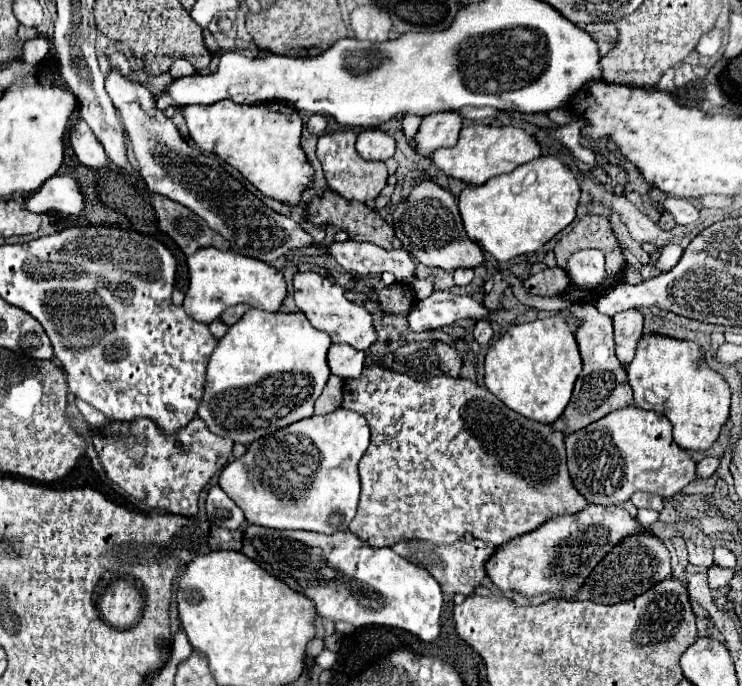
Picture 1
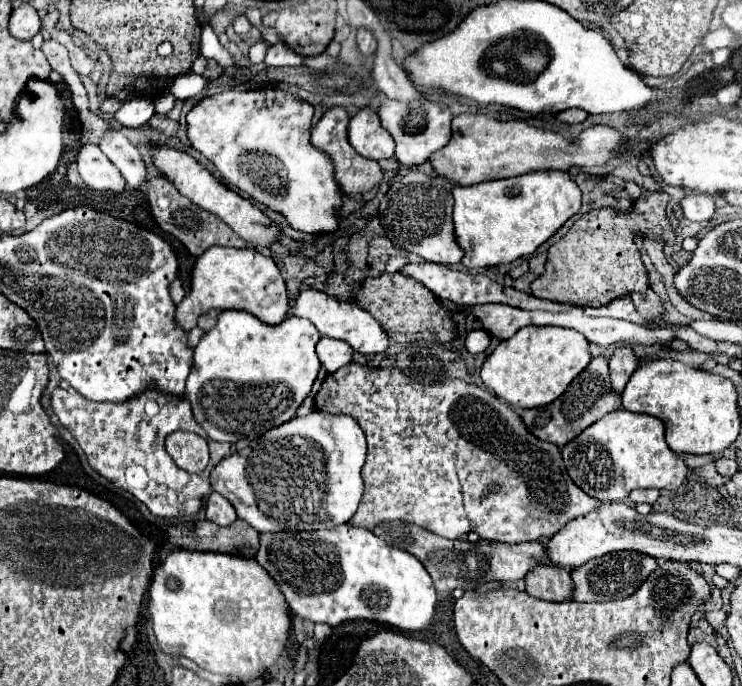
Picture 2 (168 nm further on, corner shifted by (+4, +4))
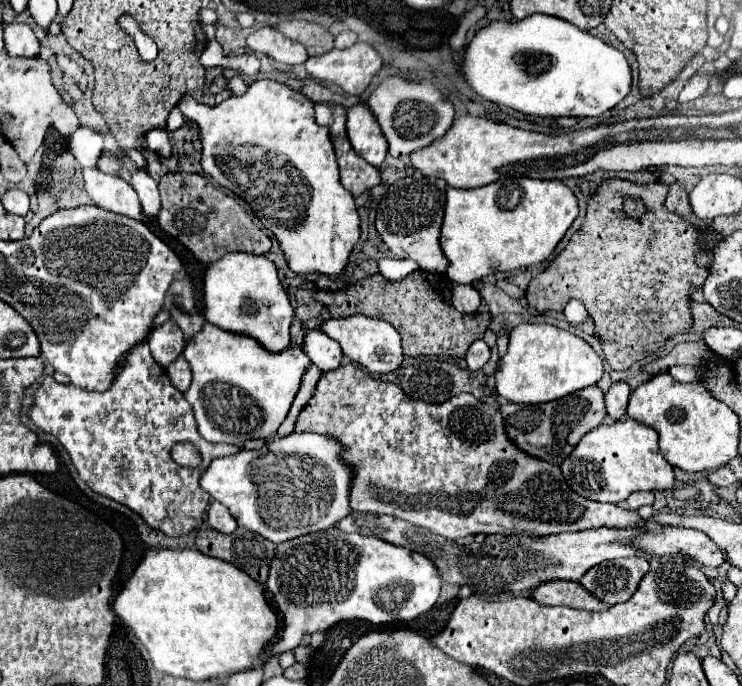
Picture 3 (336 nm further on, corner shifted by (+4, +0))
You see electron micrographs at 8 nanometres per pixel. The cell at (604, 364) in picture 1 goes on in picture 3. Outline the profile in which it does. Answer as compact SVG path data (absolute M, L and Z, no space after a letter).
M590 386L580 392L570 394L566 398L546 402L546 404L520 406L520 404L508 402L508 404L500 406L500 414L504 418L504 430L506 430L508 438L522 452L560 466L564 462L564 458L580 442L580 438L584 434L588 434L590 430L594 430L606 418L606 406L604 406L602 390L598 386Z

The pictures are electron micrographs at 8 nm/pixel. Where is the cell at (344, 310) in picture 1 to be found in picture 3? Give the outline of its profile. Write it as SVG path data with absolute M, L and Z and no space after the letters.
M348 316L344 320L330 318L322 324L322 332L340 344L344 356L348 356L354 364L366 368L370 374L390 374L398 370L404 360L400 334L396 332L394 326L390 326L384 320L366 316Z

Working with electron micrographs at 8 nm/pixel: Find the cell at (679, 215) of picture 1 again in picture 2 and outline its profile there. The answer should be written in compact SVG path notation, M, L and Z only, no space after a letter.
M688 194L680 200L684 218L694 220L694 222L706 222L712 218L716 200L714 196L700 196L700 194Z

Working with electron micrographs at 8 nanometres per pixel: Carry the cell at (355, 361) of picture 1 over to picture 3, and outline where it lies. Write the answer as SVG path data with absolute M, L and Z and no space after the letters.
M310 330L304 336L304 352L312 360L312 364L316 364L322 372L336 370L344 356L340 352L340 346L320 330Z

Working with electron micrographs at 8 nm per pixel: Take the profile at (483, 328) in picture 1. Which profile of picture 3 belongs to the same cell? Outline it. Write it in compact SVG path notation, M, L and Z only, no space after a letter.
M476 340L468 352L466 352L466 364L468 364L468 370L480 370L490 358L490 348L484 340Z

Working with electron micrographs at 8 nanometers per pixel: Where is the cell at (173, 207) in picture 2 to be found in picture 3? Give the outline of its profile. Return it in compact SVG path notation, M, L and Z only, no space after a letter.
M190 172L164 174L160 178L158 190L162 198L162 210L158 214L160 226L174 238L178 238L184 246L188 246L194 256L212 264L230 252L248 252L248 254L266 254L272 246L270 238L250 220L250 216L238 206L238 202L214 188L216 184L210 178Z

